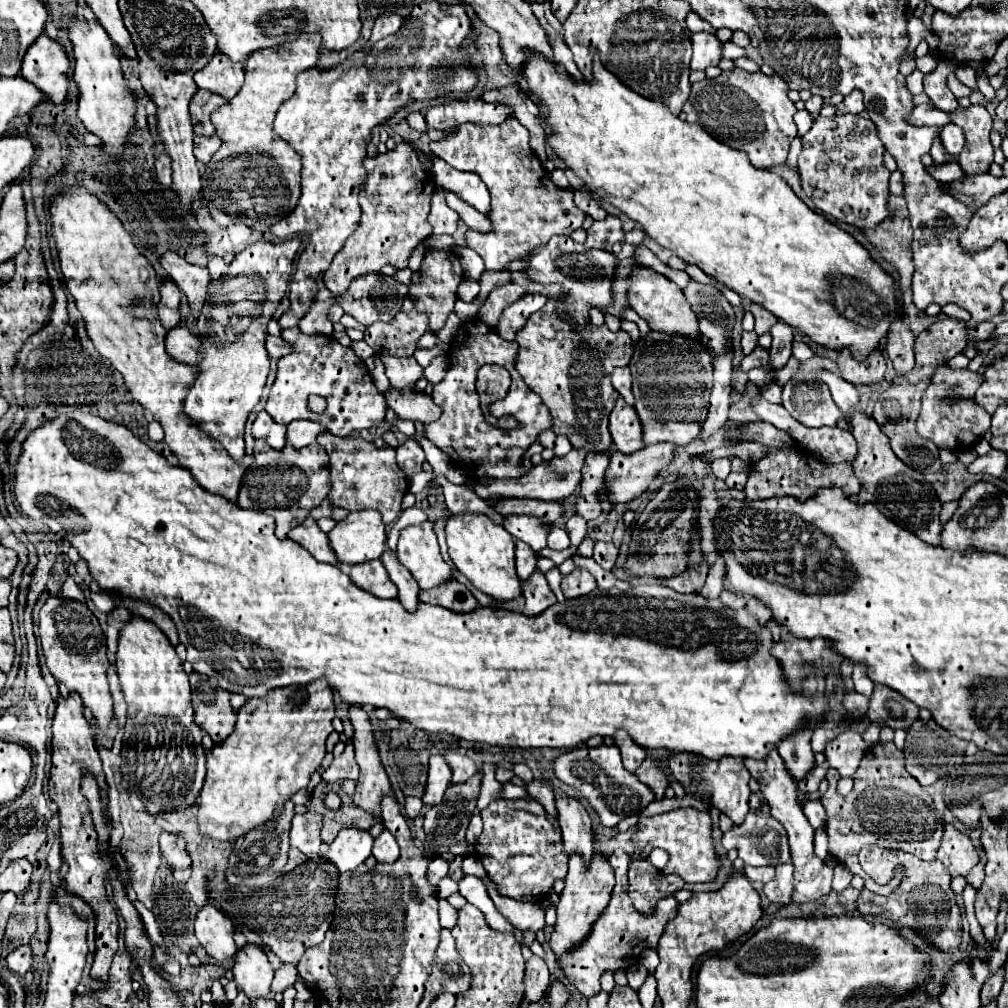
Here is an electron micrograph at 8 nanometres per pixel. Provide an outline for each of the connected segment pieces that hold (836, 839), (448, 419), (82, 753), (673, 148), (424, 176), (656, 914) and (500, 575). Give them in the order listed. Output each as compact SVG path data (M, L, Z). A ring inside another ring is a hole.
M893 741L877 743L865 753L859 769L853 775L855 787L849 795L837 793L837 771L827 771L829 789L821 797L821 803L827 811L827 839L829 855L845 865L849 871L867 877L857 861L857 853L865 845L879 845L891 849L903 849L917 855L923 861L935 861L941 837L943 837L943 819L933 805L929 793L909 777L903 761L903 753L895 747Z
M469 319L461 323L461 329L457 337L451 341L449 349L449 361L451 367L443 381L439 381L431 395L437 405L441 405L443 415L435 421L425 425L427 439L437 445L441 451L445 451L455 467L459 467L469 477L521 477L523 471L519 469L521 457L525 449L535 443L535 437L551 427L551 415L547 407L543 405L541 397L533 393L523 381L521 375L515 369L515 355L517 355L517 343L505 341L497 335L493 327L487 327L479 319ZM483 363L497 363L503 365L511 373L511 389L517 393L517 429L497 429L489 425L479 409L479 395L475 391L475 377L477 369Z
M69 693L67 697L61 697L55 709L53 717L53 765L51 765L51 777L49 777L49 795L59 807L59 821L61 821L61 857L65 861L65 883L67 889L83 897L95 911L97 915L97 953L95 953L95 963L91 967L91 975L97 979L107 979L107 971L111 965L113 955L117 953L117 913L113 905L107 899L105 893L105 871L111 867L109 857L99 855L97 851L97 833L93 827L93 819L89 813L87 799L81 795L81 775L85 767L93 765L93 773L97 775L101 783L101 795L105 799L105 775L101 771L101 757L97 751L97 745L91 735L89 721L83 715L83 705L81 697L77 693Z
M529 51L525 63L519 69L519 77L525 83L527 91L537 99L539 103L539 115L545 123L545 127L549 129L547 135L547 145L555 151L555 155L579 177L583 179L585 187L595 191L595 195L605 201L611 203L613 207L617 207L621 213L625 213L629 219L641 223L643 231L657 241L661 247L671 249L677 257L681 257L685 263L693 263L697 265L701 271L705 271L707 275L715 277L719 283L727 285L729 289L733 289L735 293L739 293L743 299L749 299L753 303L759 303L761 307L765 307L767 311L771 311L777 319L783 319L787 325L799 329L803 335L807 335L811 341L825 345L829 349L851 349L851 353L863 361L871 351L875 351L879 345L885 343L889 325L895 317L895 289L893 289L893 279L871 259L871 255L867 253L867 249L863 245L859 245L849 233L845 233L843 229L839 229L837 225L829 223L823 215L811 211L793 191L791 187L779 177L773 175L767 169L757 169L749 163L747 155L743 151L731 149L723 143L719 143L717 139L713 139L709 133L705 133L705 129L701 129L701 125L693 125L687 121L681 121L677 115L671 115L669 109L661 103L661 101L653 101L647 97L641 97L639 93L633 93L627 85L623 85L611 71L607 71L603 67L603 63L599 61L599 57L593 57L593 79L591 81L575 81L571 75L567 75L565 71L559 71L559 65L547 61L541 53ZM779 257L789 257L789 265L785 265L785 259Z
M397 143L395 149L383 155L365 157L363 165L367 169L367 183L359 193L359 205L363 211L359 227L335 255L323 277L325 287L333 295L345 293L349 281L359 275L377 273L383 265L391 263L397 269L405 269L411 251L431 233L427 215L435 183L433 175L421 167L415 151L407 143Z
M615 851L607 857L609 865L615 871L615 887L611 893L611 901L607 905L607 909L603 911L603 915L597 919L597 923L593 925L593 931L589 935L589 939L585 943L581 943L571 957L567 957L561 967L565 977L585 995L585 997L593 997L599 993L601 985L599 985L599 977L603 971L615 971L615 969L627 969L633 963L639 961L639 955L643 949L647 947L657 947L657 941L663 935L665 923L669 923L675 915L677 915L677 901L673 897L663 897L661 901L657 901L657 909L653 913L637 913L637 909L633 909L629 896L628 888L628 870L631 862L631 855L625 851Z
M481 513L453 515L445 525L445 533L453 563L473 583L473 587L501 601L513 601L521 597L521 583L515 571L515 545L511 533L507 533L501 525L493 523L487 515Z

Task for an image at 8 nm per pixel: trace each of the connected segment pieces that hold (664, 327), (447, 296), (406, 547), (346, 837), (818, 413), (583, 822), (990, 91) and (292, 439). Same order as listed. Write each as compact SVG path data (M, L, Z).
M633 267L631 275L627 277L631 289L627 291L627 301L631 305L631 309L649 323L649 327L653 331L661 331L661 333L671 333L671 335L683 335L689 339L697 339L701 341L703 335L699 333L697 327L697 315L693 313L691 305L687 303L687 299L683 297L683 291L665 275L649 269L649 267Z
M429 249L423 257L421 269L419 269L421 277L419 281L411 281L409 283L409 297L415 303L415 309L421 313L427 313L429 317L429 331L439 333L441 327L447 321L447 315L453 311L455 299L457 299L457 287L463 279L463 269L461 263L457 259L457 255L453 251L437 251L437 249Z
M431 521L405 527L397 543L399 561L411 571L421 589L431 589L451 577L449 565L439 553L437 535Z
M343 829L329 845L329 851L323 857L335 863L339 873L353 871L371 855L373 837L361 829Z
M789 381L783 387L783 405L805 427L835 427L843 417L821 381Z
M555 793L555 801L563 835L563 847L567 855L579 853L585 865L589 865L593 857L593 829L585 807L579 801L559 793Z
M981 73L981 75L977 77L977 87L979 87L979 91L981 91L987 99L993 99L993 97L995 97L995 89L991 87L987 73Z
M299 419L299 421L293 421L289 427L287 427L287 443L293 445L293 447L305 447L305 445L311 445L315 441L315 437L319 433L323 433L325 429L315 423L315 421L305 421L305 419Z

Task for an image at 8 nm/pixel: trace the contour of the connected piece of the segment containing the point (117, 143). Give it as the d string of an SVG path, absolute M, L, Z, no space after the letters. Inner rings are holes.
M67 19L67 33L73 43L75 57L73 81L79 89L77 115L87 127L87 131L95 133L103 141L107 153L119 159L127 133L135 125L135 99L129 87L125 85L119 59L113 55L113 41L97 19Z

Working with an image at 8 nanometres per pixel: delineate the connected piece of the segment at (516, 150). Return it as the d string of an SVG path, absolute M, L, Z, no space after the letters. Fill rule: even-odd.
M509 117L505 125L459 125L457 131L449 133L447 137L431 141L431 153L445 159L455 169L477 173L489 187L491 211L487 213L487 219L491 221L491 231L481 233L477 229L467 229L465 233L467 247L483 257L485 269L489 271L501 271L507 263L517 261L519 257L527 257L535 247L545 245L553 235L571 237L573 231L583 227L585 213L573 203L573 195L565 195L559 187L553 185L551 179L547 179L547 171L529 147L529 131L515 117Z

